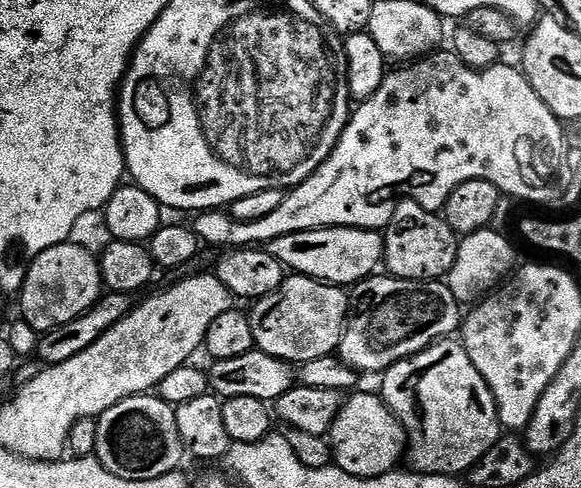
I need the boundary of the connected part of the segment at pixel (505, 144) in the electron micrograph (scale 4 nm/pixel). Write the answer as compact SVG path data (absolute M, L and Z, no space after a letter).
M436 51L422 59L416 60L414 63L404 64L402 67L395 67L388 72L383 78L381 87L377 87L377 91L368 101L362 102L352 112L347 119L347 126L341 135L341 139L337 143L337 147L333 147L333 151L329 155L329 159L325 159L325 163L321 163L321 167L317 167L317 171L313 171L313 175L309 175L309 179L305 179L296 185L284 196L281 207L277 207L277 211L265 215L265 219L257 219L256 221L238 221L231 217L227 211L203 211L198 214L196 221L190 222L190 227L196 235L199 236L200 242L204 246L212 245L218 251L230 251L232 249L245 249L248 247L259 247L264 243L273 239L281 239L290 233L300 233L301 231L309 231L310 229L337 229L341 225L348 225L350 229L374 229L376 231L386 230L391 224L395 209L400 201L406 199L416 201L419 206L430 213L439 213L449 199L449 195L453 195L453 191L457 191L457 187L461 187L461 183L469 183L473 179L481 179L493 183L493 187L497 187L500 194L516 197L519 201L543 201L547 197L547 180L555 173L558 165L562 166L565 161L565 125L559 118L553 115L553 111L549 111L549 107L545 107L545 103L541 103L541 95L537 95L537 91L533 91L533 87L527 81L527 76L518 68L515 69L506 63L491 65L487 69L474 69L465 63L461 63L461 59L453 51Z

